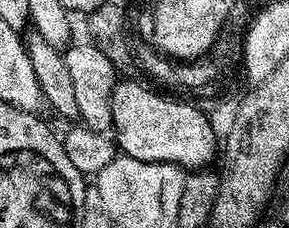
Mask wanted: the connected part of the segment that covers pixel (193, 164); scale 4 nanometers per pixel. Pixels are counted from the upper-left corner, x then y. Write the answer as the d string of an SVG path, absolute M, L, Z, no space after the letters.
M132 78L119 81L112 99L112 132L117 149L142 162L176 164L185 170L204 170L218 156L218 136L203 107L184 98L159 96Z

